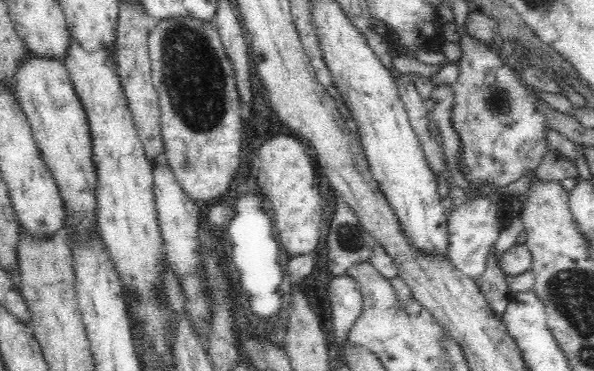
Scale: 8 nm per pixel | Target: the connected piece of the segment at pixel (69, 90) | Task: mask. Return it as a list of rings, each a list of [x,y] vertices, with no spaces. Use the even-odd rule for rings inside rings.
[[[28,51],[28,58],[16,69],[16,96],[25,113],[42,159],[51,171],[59,189],[69,220],[63,228],[65,240],[88,241],[96,233],[96,164],[92,163],[90,124],[82,101],[74,89],[63,62],[36,57]]]

